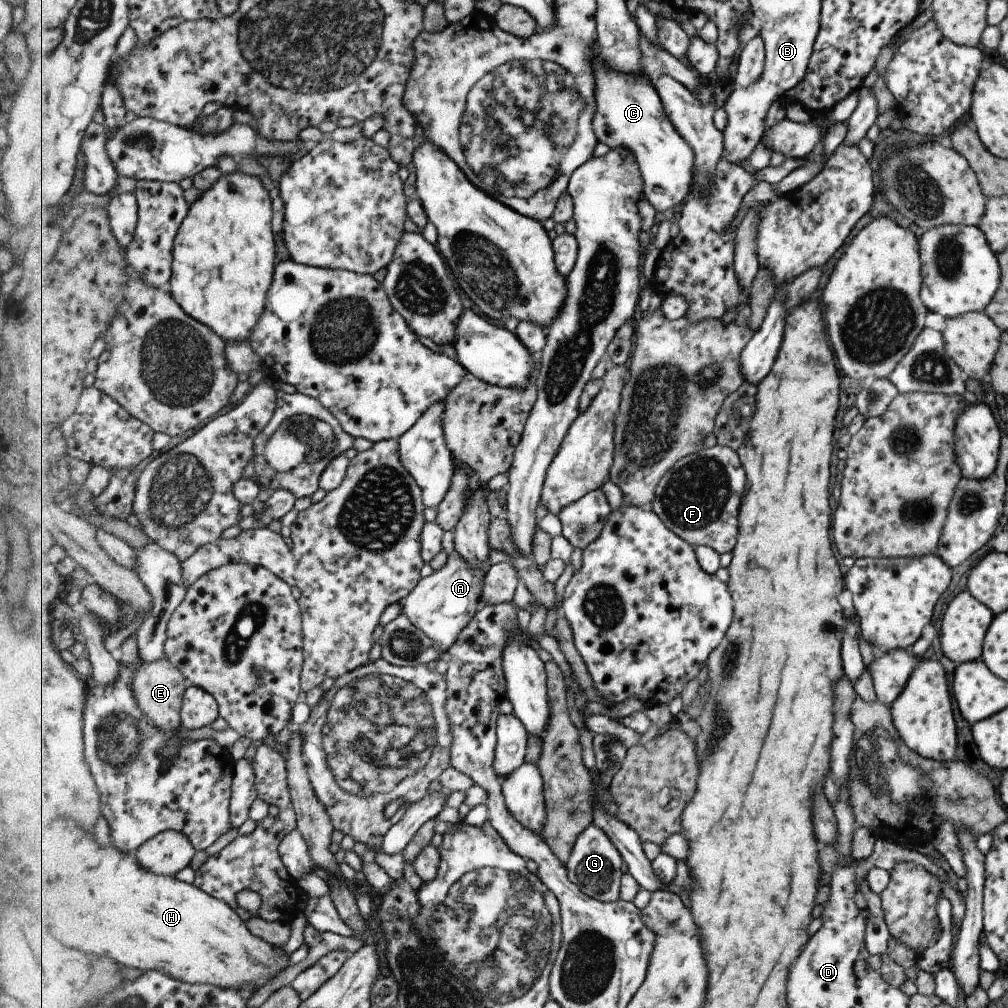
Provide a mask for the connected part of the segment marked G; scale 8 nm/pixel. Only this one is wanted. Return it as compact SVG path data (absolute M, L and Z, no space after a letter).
M595 824L588 826L575 843L569 861L566 862L570 879L587 894L588 897L612 903L622 898L623 855L615 846L610 835Z

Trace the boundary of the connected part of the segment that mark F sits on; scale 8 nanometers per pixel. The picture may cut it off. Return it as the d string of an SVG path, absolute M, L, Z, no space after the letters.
M716 444L712 447L703 447L698 453L693 453L681 458L662 481L651 508L663 519L675 534L683 537L688 543L695 546L707 545L717 552L733 552L739 536L739 506L745 494L745 468L739 460L740 456L734 448Z

